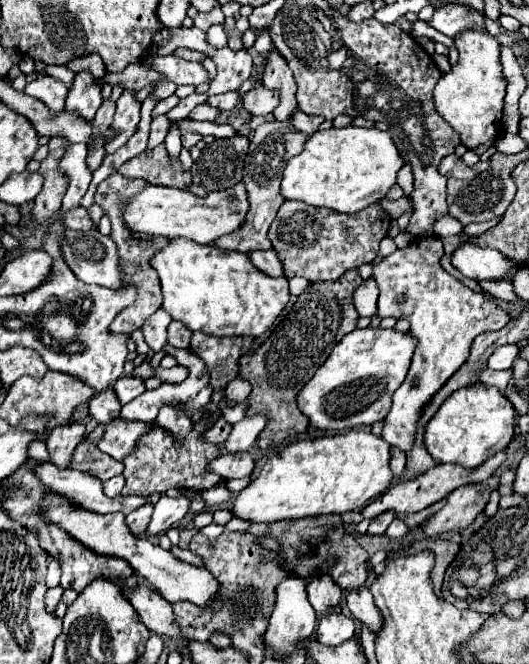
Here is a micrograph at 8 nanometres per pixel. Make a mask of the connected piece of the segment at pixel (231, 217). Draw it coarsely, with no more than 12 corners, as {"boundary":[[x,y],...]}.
{"boundary":[[242,183],[200,199],[146,185],[130,231],[214,243],[248,213]]}

